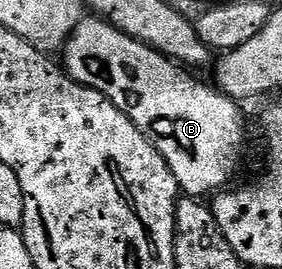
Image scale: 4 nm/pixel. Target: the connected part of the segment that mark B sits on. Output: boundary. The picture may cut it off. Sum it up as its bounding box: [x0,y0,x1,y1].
[63,18,245,198]

